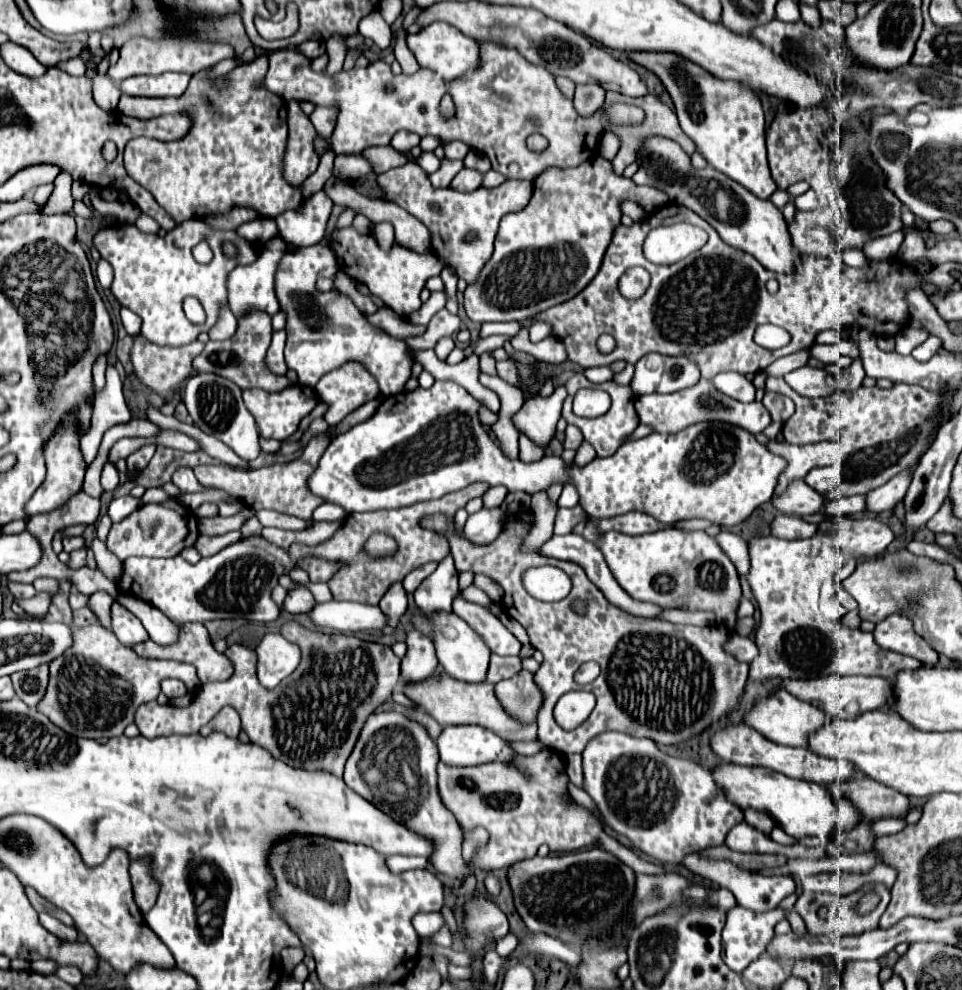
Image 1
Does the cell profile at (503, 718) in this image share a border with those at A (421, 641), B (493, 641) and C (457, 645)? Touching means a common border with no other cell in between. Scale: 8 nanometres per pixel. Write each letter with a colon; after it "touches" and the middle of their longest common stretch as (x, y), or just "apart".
A: touches (419, 683)
B: apart
C: touches (461, 681)

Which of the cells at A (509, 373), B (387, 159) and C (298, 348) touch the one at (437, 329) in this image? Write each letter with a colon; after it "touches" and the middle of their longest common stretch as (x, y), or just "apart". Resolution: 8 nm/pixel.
A: apart
B: apart
C: touches (407, 345)

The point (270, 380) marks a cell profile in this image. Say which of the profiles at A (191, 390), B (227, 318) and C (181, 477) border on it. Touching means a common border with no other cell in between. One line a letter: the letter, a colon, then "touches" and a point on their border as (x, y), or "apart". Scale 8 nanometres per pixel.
A: touches (222, 376)
B: touches (235, 332)
C: apart

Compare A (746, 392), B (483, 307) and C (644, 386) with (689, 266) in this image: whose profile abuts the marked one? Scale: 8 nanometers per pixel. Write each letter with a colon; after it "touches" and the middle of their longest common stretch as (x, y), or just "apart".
A: touches (728, 371)
B: touches (588, 283)
C: touches (674, 355)

